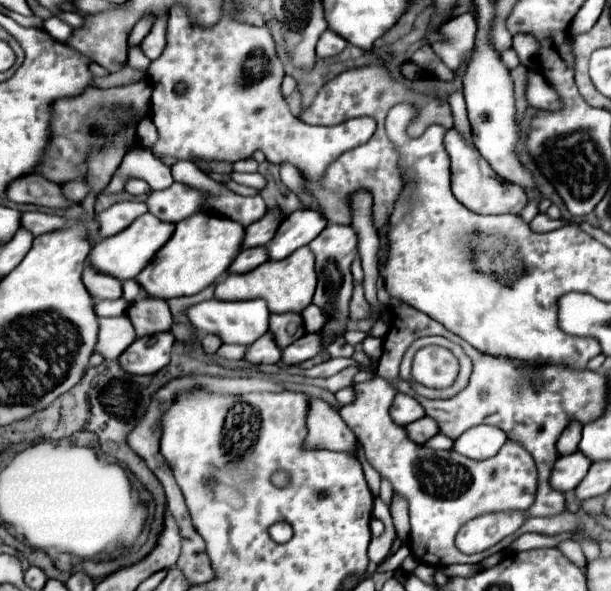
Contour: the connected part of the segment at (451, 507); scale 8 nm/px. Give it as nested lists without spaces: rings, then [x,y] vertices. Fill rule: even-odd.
[[[376,375],[370,381],[354,385],[354,389],[356,401],[344,405],[340,409],[340,417],[354,431],[358,441],[362,441],[368,463],[382,477],[390,479],[396,493],[408,499],[410,549],[418,561],[432,567],[448,567],[452,563],[480,563],[492,553],[506,549],[522,533],[558,535],[564,531],[578,531],[582,527],[582,521],[570,511],[562,511],[554,517],[530,517],[530,525],[522,525],[516,533],[490,547],[488,553],[460,553],[454,545],[454,537],[458,529],[472,517],[480,517],[484,513],[500,513],[506,509],[526,511],[532,507],[538,489],[538,473],[532,457],[524,453],[520,445],[512,445],[512,441],[506,441],[494,457],[484,461],[466,459],[456,451],[428,449],[410,441],[406,429],[390,419],[390,405],[396,397],[396,387],[390,381]]]

